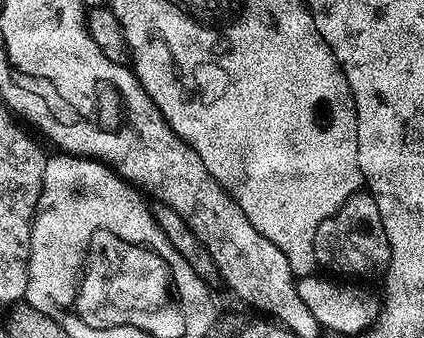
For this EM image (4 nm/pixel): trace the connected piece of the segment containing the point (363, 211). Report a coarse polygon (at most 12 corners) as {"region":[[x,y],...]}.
{"region":[[370,194],[316,229],[314,262],[338,277],[381,276],[388,233]]}

